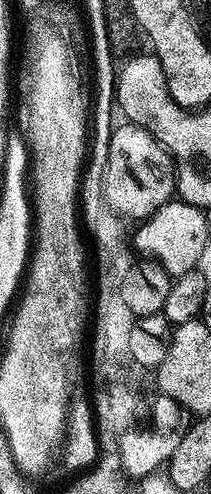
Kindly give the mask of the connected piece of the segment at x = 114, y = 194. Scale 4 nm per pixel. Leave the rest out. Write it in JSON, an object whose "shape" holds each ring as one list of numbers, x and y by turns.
{"shape":[[122,122,122,125,119,126,118,124,110,135,106,173,102,186,107,205,119,217,129,218,128,216,131,216,134,222,141,222,153,214,160,206,164,206,175,195,176,173,174,162,166,152,166,147,155,136,148,134,148,130,129,122]]}

